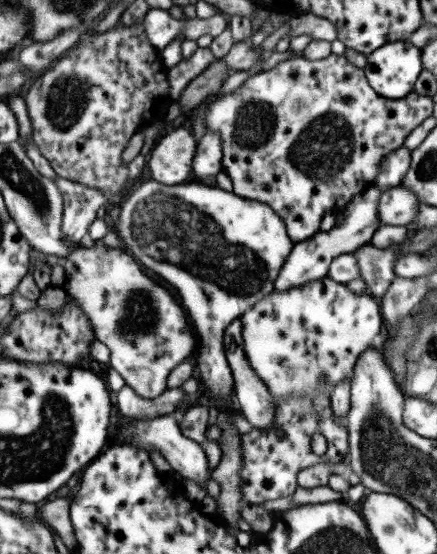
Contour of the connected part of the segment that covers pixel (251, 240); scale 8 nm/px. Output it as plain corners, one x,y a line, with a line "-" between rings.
146,181
138,189
130,193
120,209
120,217
115,230
122,248
142,267
159,275
177,292
190,327
197,339
197,347
191,357
194,365
194,377
199,388
204,389
204,395
210,399
212,423
220,430
220,437
216,440
221,458
218,465
212,470
211,478
220,488
216,507
221,509
221,516
228,524
228,533
234,537
238,528
236,521
240,519
239,507
241,493
239,490
239,469
241,457
239,454
239,435
236,426
231,421
231,409
236,406
233,395
233,379
229,365
225,358
223,347
223,331
226,326
240,317
247,309
262,297
272,292
274,279
278,275
286,256
290,253
293,243
288,237
284,223
280,217
265,203
247,200
231,192
226,192
216,186
207,186
202,182
182,183
182,185
166,185
156,181

